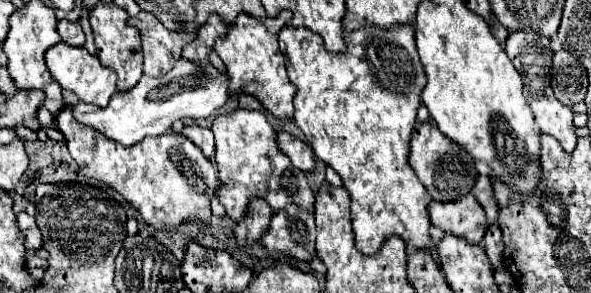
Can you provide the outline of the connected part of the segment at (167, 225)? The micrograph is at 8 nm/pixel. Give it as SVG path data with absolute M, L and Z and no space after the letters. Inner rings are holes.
M63 106L59 110L55 124L65 134L67 148L79 164L79 170L123 194L147 224L165 232L175 230L187 220L195 220L201 226L209 224L209 200L219 186L217 166L211 164L211 160L207 160L183 134L169 130L161 136L149 136L137 146L121 146L95 128L75 120L71 106Z

